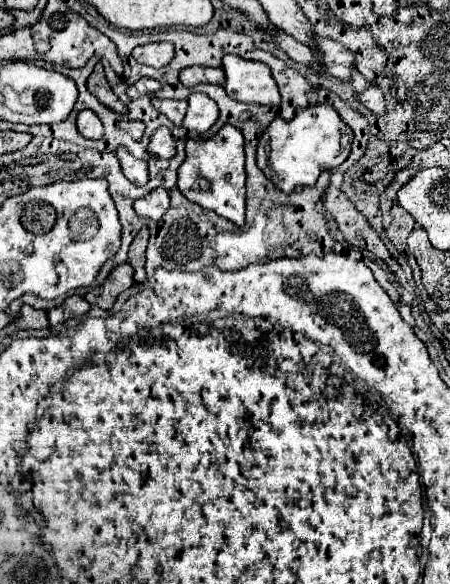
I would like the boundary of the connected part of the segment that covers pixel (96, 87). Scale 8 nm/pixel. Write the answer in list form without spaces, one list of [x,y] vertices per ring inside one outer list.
[[[97,62],[93,74],[89,76],[87,88],[89,88],[89,92],[91,92],[103,106],[107,106],[109,110],[119,112],[119,114],[127,114],[127,106],[119,102],[119,98],[117,98],[117,96],[113,94],[113,90],[111,90],[109,82],[105,80],[105,72],[103,72],[101,62]]]

